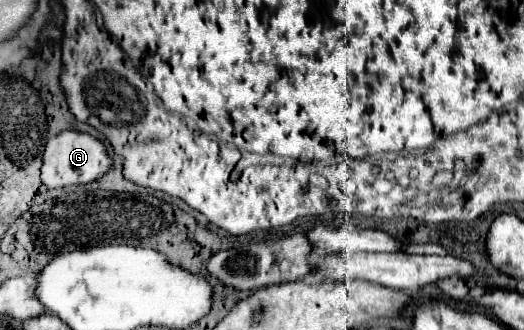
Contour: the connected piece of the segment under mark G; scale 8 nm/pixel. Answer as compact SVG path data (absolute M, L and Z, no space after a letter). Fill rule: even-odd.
M65 130L51 138L47 142L45 154L43 154L43 168L41 168L41 180L47 188L65 188L75 184L91 184L101 180L109 170L113 168L113 158L107 152L105 142L97 140L91 134Z

